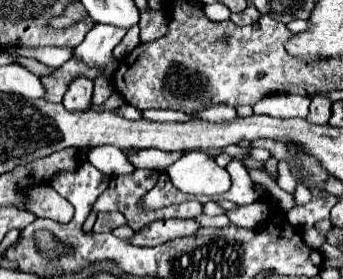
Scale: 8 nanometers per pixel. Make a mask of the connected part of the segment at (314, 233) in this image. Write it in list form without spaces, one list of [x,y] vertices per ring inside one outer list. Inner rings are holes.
[[[316,228],[306,230],[306,232],[302,234],[302,240],[304,240],[310,248],[314,248],[314,250],[320,250],[320,246],[326,242],[326,240],[324,240],[324,236],[322,236]]]

